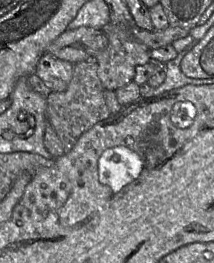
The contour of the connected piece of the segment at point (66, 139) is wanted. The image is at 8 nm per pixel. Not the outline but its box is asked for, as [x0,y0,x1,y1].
[46,59,111,153]

